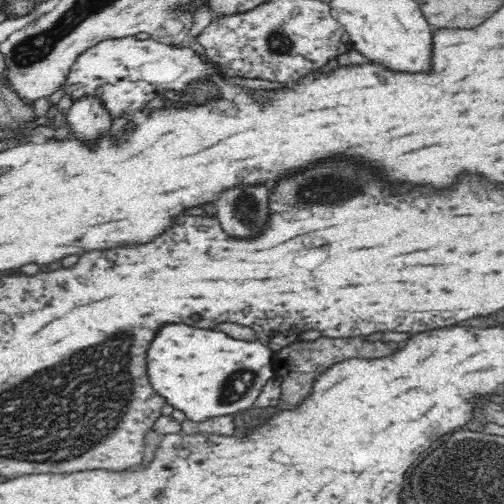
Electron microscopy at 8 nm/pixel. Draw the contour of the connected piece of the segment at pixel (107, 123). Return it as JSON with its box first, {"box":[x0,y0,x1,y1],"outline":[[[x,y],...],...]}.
{"box":[65,95,112,140],"outline":[[[96,95],[75,98],[65,112],[72,134],[82,140],[92,140],[112,126],[112,113]]]}

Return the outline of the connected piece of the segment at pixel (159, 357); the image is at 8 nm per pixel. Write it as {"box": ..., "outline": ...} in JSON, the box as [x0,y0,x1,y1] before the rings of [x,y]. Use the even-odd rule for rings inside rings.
{"box":[146,324,273,422],"outline":[[[166,324],[158,328],[156,338],[146,352],[146,374],[150,386],[168,406],[180,410],[190,422],[204,422],[214,416],[232,414],[248,408],[272,370],[273,350],[246,340],[234,340],[222,332],[200,330],[186,324]],[[238,378],[250,378],[250,386],[238,386]]]}

